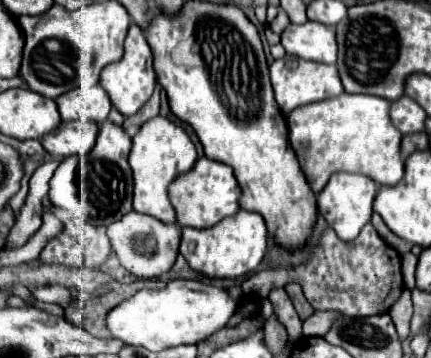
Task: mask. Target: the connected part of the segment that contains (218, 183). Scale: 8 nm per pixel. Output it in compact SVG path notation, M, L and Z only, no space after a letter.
M200 157L194 167L180 175L172 185L170 185L170 197L172 197L172 205L176 209L178 215L178 223L182 223L184 227L194 227L194 229L208 229L214 227L216 223L220 223L226 217L236 215L242 207L240 207L240 187L238 181L234 177L232 167L220 163L220 161L212 161L208 157Z

